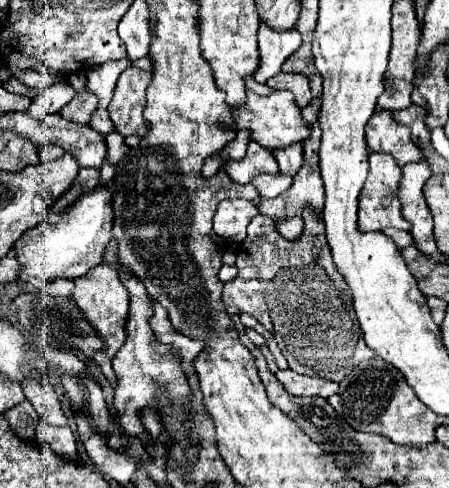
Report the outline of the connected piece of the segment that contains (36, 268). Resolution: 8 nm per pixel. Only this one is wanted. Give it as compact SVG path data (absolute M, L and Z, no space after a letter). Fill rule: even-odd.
M100 187L94 193L82 195L74 205L70 205L58 223L42 221L40 225L28 229L16 243L16 259L20 263L20 279L36 287L46 287L58 277L76 279L96 267L108 241L112 239L112 187ZM38 279L38 281L30 281Z

